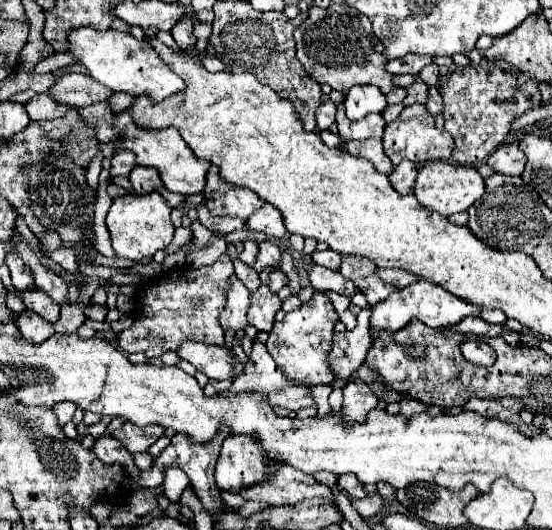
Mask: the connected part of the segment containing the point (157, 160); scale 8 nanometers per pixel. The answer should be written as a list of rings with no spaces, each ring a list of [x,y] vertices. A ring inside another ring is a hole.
[[[101,101],[101,103],[93,103],[85,109],[79,109],[79,115],[83,117],[83,121],[95,129],[95,135],[99,139],[99,143],[113,143],[115,153],[121,149],[133,151],[137,155],[137,165],[145,165],[145,167],[155,167],[163,179],[163,185],[173,191],[173,193],[181,193],[181,195],[193,195],[193,193],[201,193],[205,187],[205,175],[211,163],[195,157],[195,153],[187,147],[187,143],[183,141],[183,137],[179,135],[179,131],[175,131],[175,127],[165,127],[165,129],[145,129],[139,127],[137,123],[133,123],[131,119],[131,109],[121,111],[119,115],[115,115],[111,111],[109,101]]]

